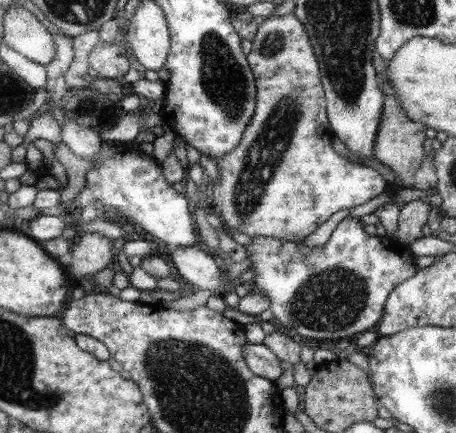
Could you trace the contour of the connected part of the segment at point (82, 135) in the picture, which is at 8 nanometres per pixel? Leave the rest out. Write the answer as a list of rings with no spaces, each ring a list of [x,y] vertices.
[[[74,120],[64,122],[64,126],[61,128],[61,141],[76,156],[90,161],[103,148],[100,135],[96,134],[92,128],[84,128],[84,126],[76,124]]]

